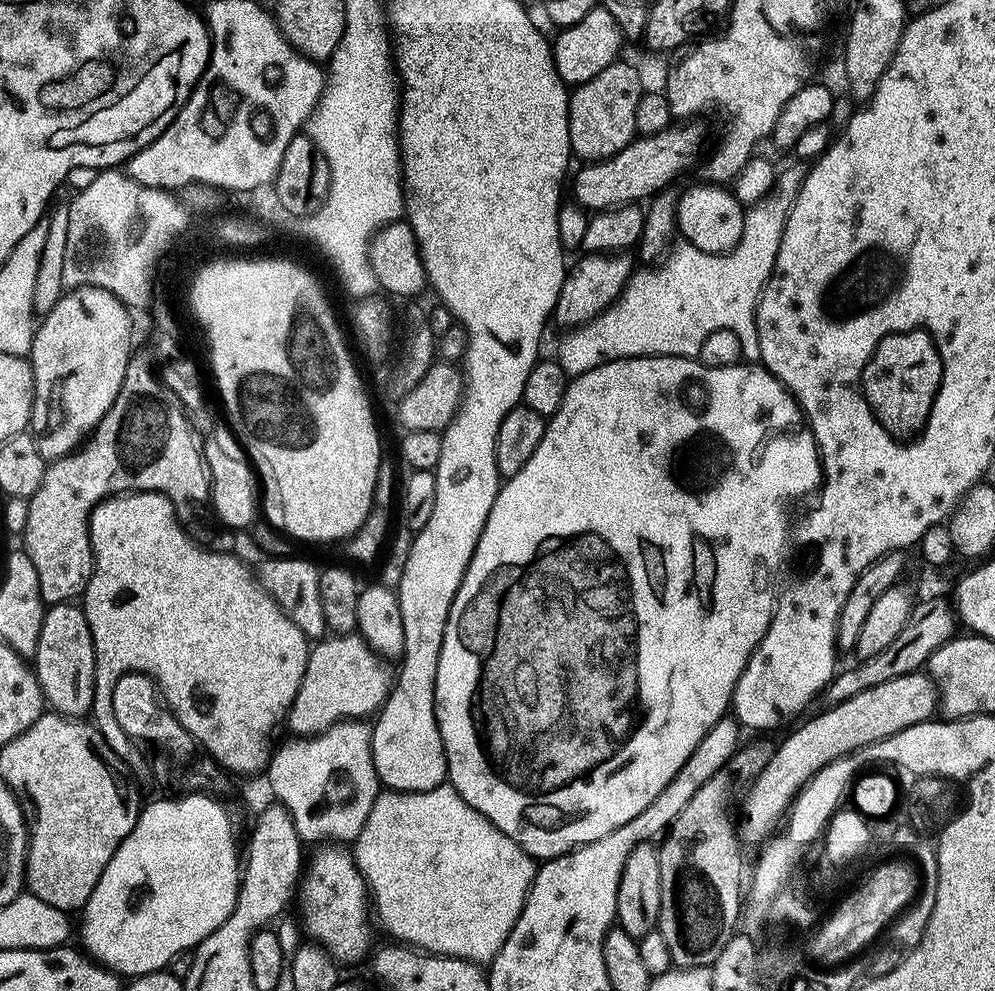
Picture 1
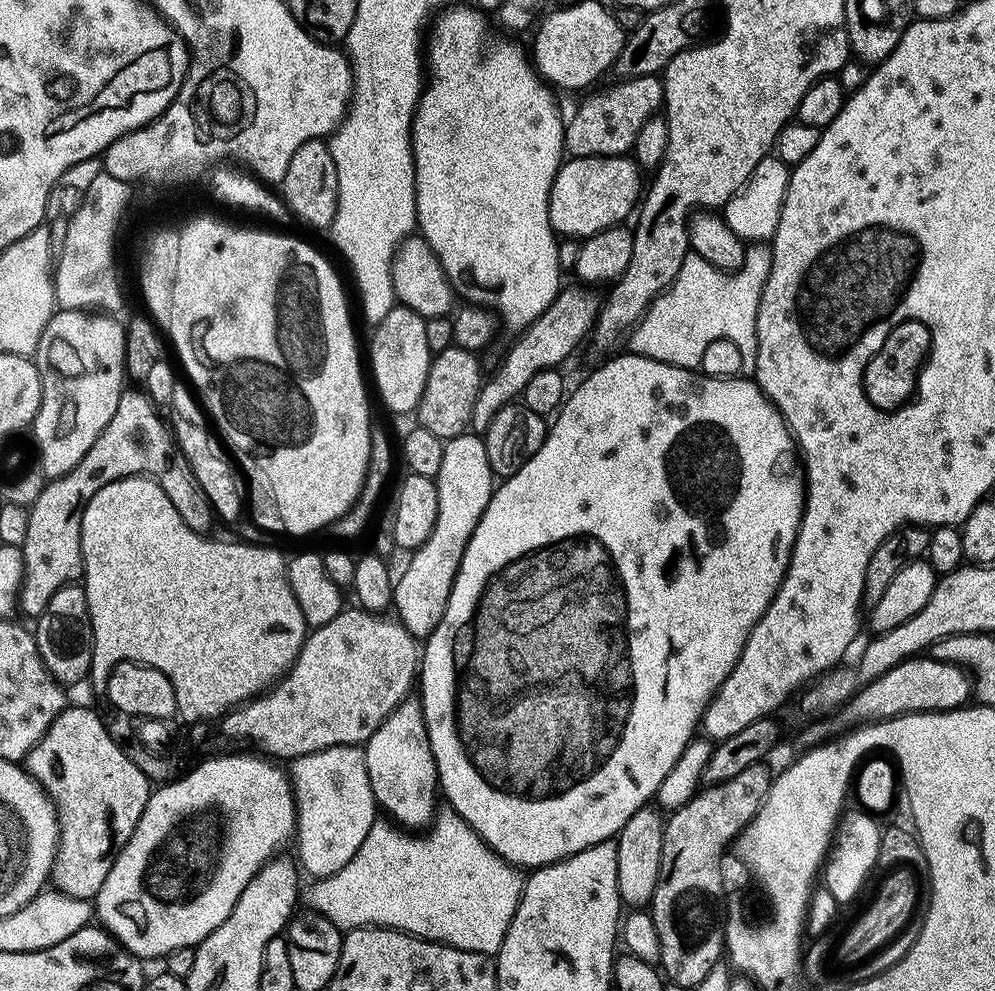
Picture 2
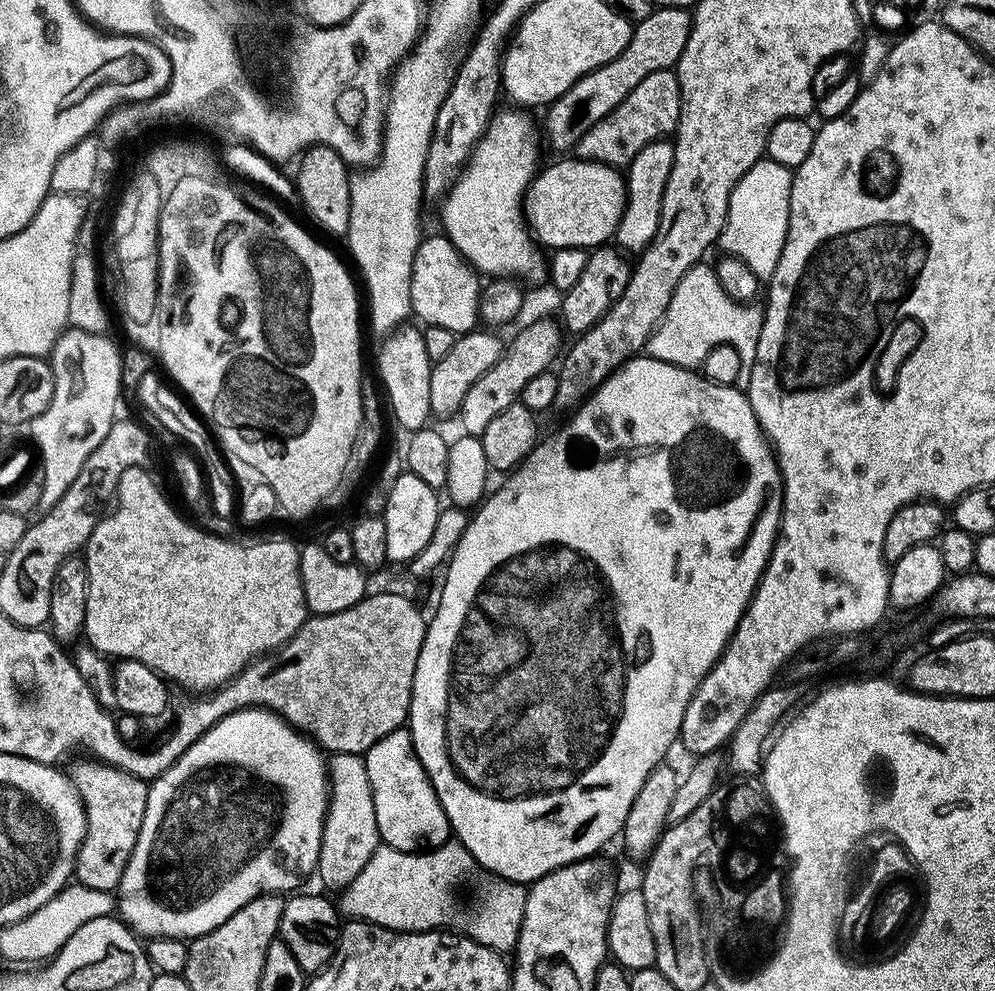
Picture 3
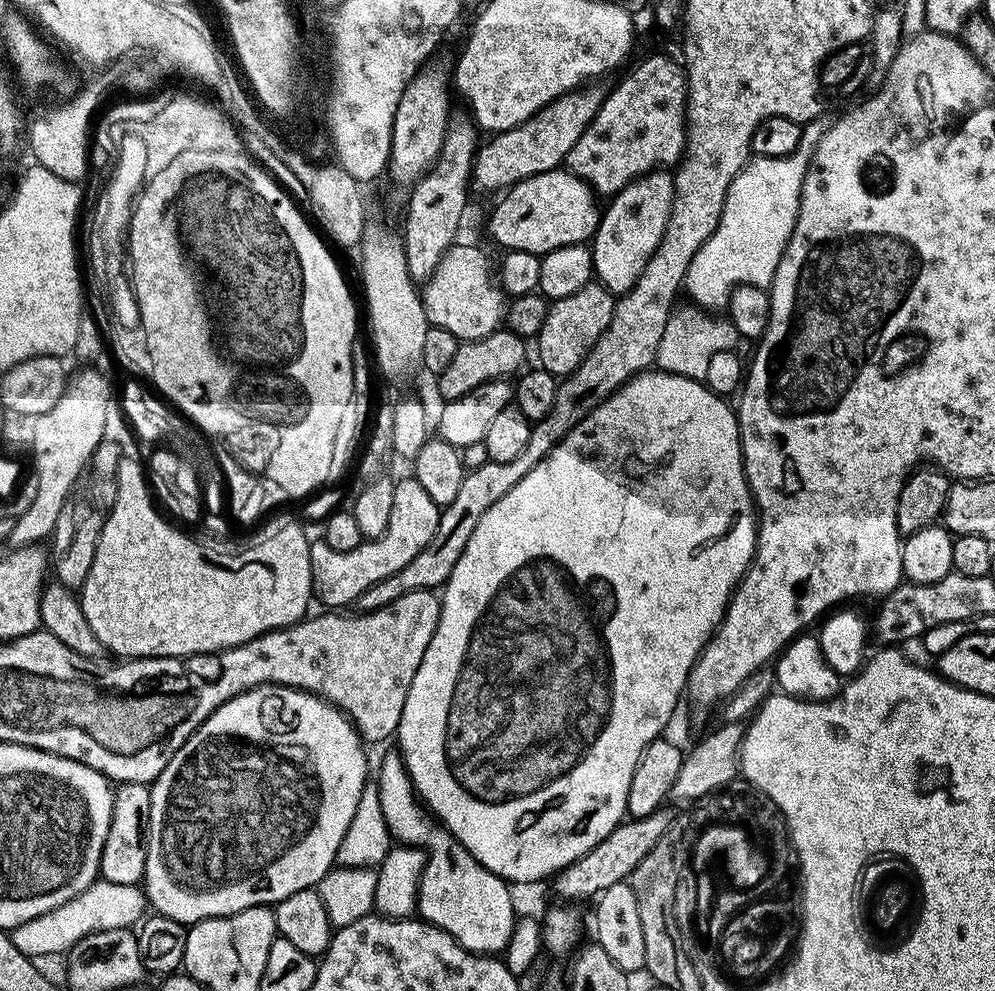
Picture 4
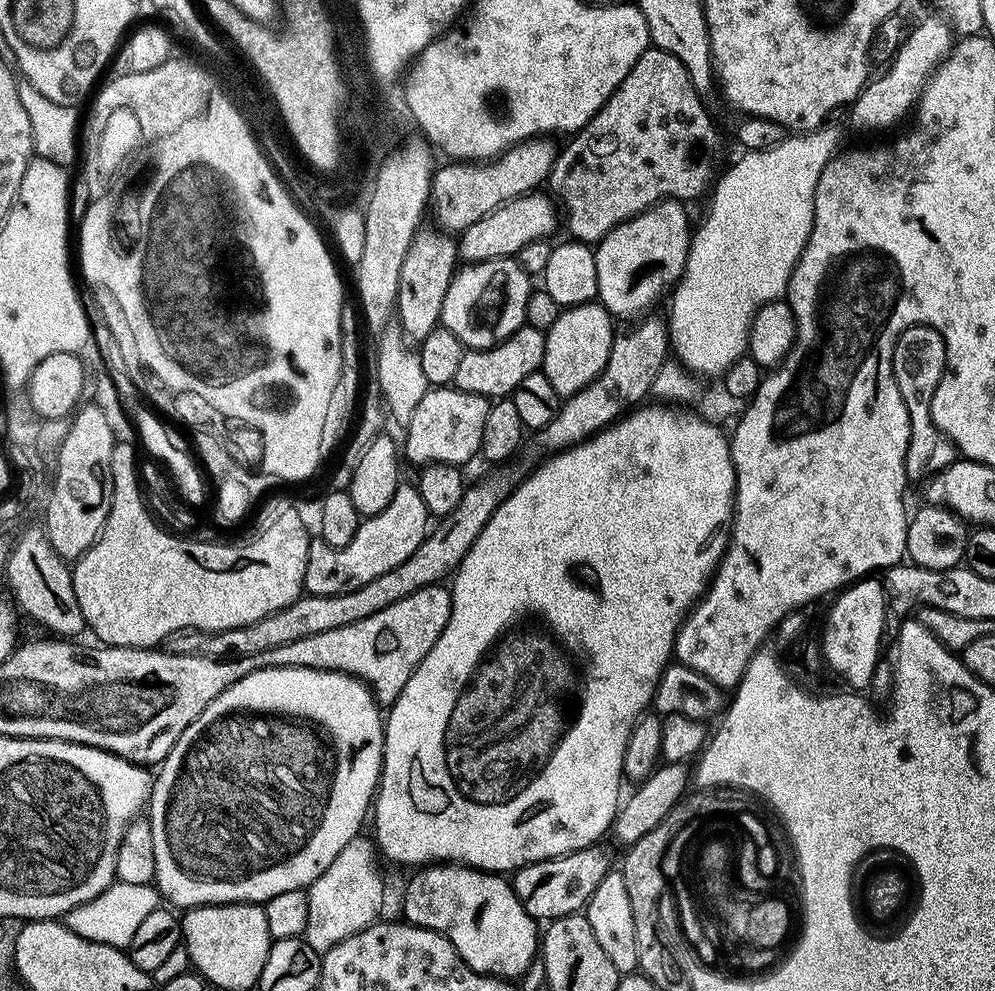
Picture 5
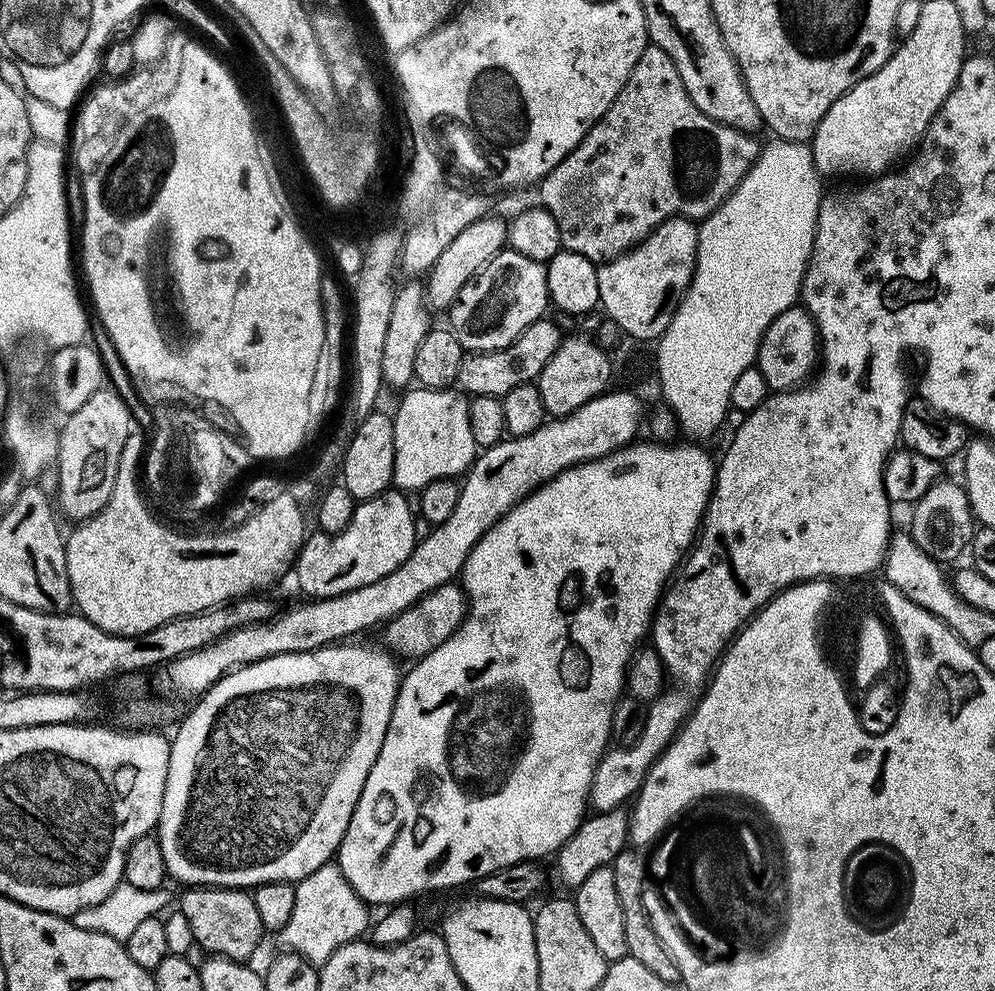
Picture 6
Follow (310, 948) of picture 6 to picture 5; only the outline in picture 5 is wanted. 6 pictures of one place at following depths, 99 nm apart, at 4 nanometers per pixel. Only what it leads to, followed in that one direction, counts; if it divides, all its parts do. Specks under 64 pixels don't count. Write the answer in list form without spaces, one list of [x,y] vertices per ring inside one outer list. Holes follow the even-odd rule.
[[[364,838],[351,840],[322,870],[322,874],[313,882],[307,892],[308,917],[303,939],[321,954],[329,952],[338,942],[358,934],[363,928],[368,928],[381,919],[380,911],[384,908],[384,880],[380,877],[380,868],[376,865],[377,855],[373,847]]]

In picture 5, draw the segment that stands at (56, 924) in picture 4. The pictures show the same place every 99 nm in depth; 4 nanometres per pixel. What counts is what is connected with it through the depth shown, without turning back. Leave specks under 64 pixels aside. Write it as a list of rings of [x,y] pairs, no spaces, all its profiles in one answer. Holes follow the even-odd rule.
[[[113,882],[102,894],[90,902],[80,904],[66,913],[68,928],[82,938],[99,944],[109,944],[115,948],[127,949],[130,938],[138,931],[138,926],[149,914],[161,907],[162,897],[159,888],[152,884],[125,884]]]

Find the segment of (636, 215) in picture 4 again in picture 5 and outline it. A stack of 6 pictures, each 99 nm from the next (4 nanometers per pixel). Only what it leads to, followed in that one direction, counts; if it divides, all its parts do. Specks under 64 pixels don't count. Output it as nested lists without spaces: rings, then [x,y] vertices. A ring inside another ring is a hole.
[[[662,199],[632,220],[614,226],[614,230],[610,230],[610,234],[603,236],[595,245],[598,266],[596,294],[599,303],[613,317],[643,317],[655,309],[652,307],[663,296],[665,299],[669,290],[676,287],[686,266],[694,231],[693,225],[688,225],[688,212],[684,208],[687,207],[679,200]]]

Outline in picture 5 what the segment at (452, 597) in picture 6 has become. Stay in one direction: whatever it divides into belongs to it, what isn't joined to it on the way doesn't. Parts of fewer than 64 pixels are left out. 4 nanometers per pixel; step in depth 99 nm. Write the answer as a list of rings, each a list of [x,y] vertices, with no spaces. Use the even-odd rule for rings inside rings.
[[[443,583],[431,584],[422,590],[414,590],[406,598],[386,606],[362,622],[350,622],[350,626],[338,626],[306,638],[298,638],[286,646],[264,652],[260,656],[242,656],[231,660],[215,660],[198,654],[178,654],[156,648],[118,648],[112,646],[112,680],[126,678],[160,678],[162,682],[186,680],[180,694],[196,694],[198,698],[218,698],[238,678],[250,674],[256,668],[322,668],[325,672],[346,672],[363,680],[372,689],[377,704],[391,706],[402,694],[406,682],[414,670],[430,654],[434,642],[446,630],[452,609],[451,591]]]

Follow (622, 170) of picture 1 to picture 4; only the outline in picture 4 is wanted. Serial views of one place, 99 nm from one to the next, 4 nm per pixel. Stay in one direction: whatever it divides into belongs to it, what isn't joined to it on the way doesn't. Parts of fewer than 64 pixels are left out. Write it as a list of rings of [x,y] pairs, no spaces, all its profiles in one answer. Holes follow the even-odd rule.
[[[563,167],[518,181],[499,198],[488,220],[488,232],[504,250],[526,250],[543,258],[550,250],[591,241],[601,222],[602,208],[596,205],[597,193]]]

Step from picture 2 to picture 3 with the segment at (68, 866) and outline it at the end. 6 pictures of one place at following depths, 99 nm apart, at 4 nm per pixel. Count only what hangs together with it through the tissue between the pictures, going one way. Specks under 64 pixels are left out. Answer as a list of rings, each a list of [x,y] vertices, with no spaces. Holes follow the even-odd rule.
[[[96,758],[87,759],[78,761],[70,771],[72,785],[88,816],[88,833],[76,855],[74,876],[79,883],[90,886],[90,890],[115,893],[146,814],[149,785],[114,764],[105,764]]]

